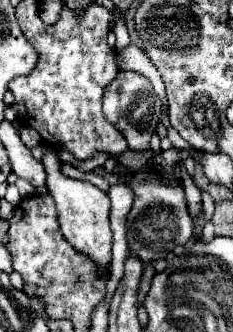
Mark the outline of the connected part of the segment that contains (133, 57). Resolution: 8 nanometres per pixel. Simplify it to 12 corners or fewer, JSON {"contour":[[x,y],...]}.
{"contour":[[137,45],[117,53],[123,71],[137,71],[151,81],[167,113],[167,95],[161,75]]}

